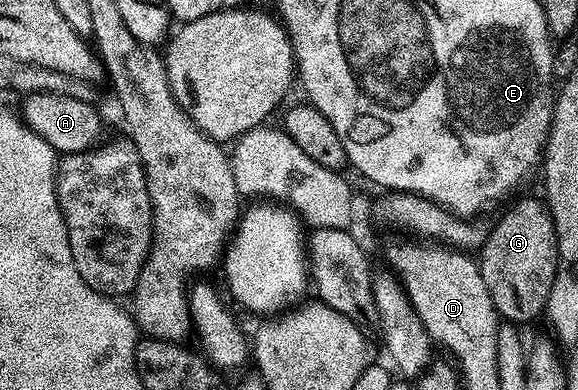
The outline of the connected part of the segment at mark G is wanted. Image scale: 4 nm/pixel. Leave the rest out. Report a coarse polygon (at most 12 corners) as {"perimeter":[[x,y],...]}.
{"perimeter":[[540,196],[517,201],[480,246],[506,322],[546,312],[557,236]]}

